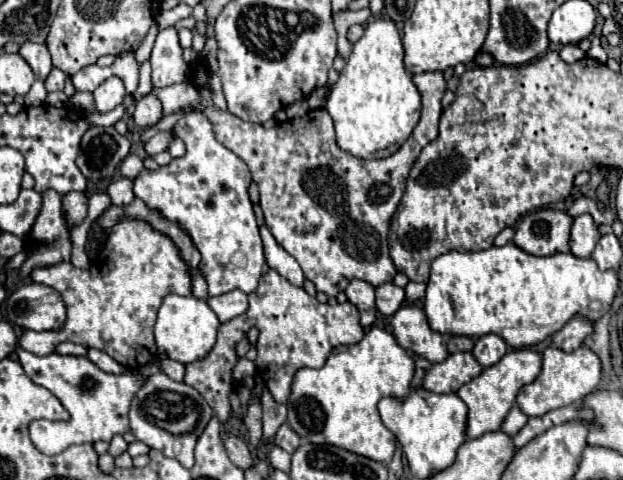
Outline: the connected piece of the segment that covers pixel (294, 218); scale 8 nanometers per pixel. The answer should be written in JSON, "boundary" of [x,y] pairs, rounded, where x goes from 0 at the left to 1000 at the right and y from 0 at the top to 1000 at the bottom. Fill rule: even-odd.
{"boundary":[[[709,150],[665,154],[661,171],[677,200],[674,254],[645,308],[613,333],[578,333],[546,313],[536,292],[533,246],[520,225],[498,229],[491,242],[459,250],[440,267],[424,267],[421,258],[392,254],[366,229],[350,229],[337,208],[340,196],[334,183],[318,188],[331,221],[327,238],[337,246],[350,296],[398,342],[414,383],[430,479],[443,504],[482,546],[488,575],[523,617],[543,617],[568,579],[610,596],[629,588],[636,575],[623,529],[623,467],[648,404],[665,333],[674,313],[703,283],[703,246],[711,231],[706,204],[716,188]],[[498,442],[517,446],[517,458],[498,467]],[[565,442],[604,442],[604,467],[571,454]],[[552,467],[555,483],[546,483]]]}

